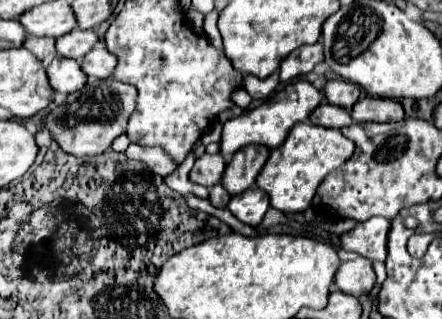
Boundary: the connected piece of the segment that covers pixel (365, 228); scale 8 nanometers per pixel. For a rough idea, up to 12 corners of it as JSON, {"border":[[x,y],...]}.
{"border":[[371,217],[339,235],[345,251],[385,261],[389,221]]}

